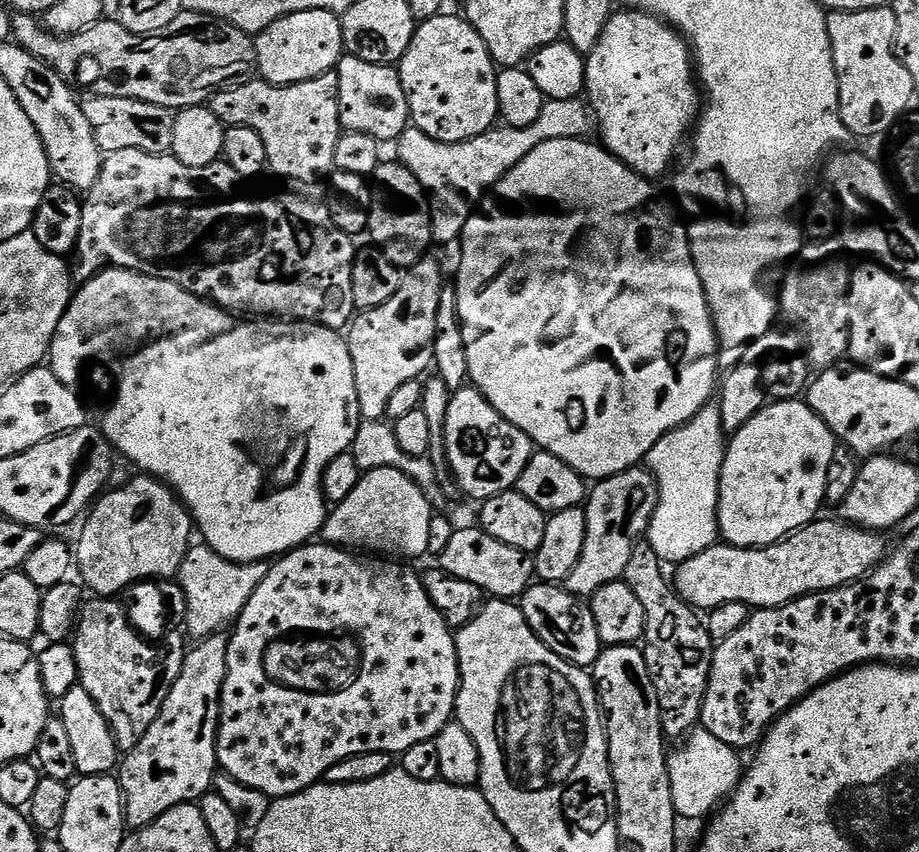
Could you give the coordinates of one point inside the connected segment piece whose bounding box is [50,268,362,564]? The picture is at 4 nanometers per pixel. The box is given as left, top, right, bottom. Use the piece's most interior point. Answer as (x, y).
(240, 420)

